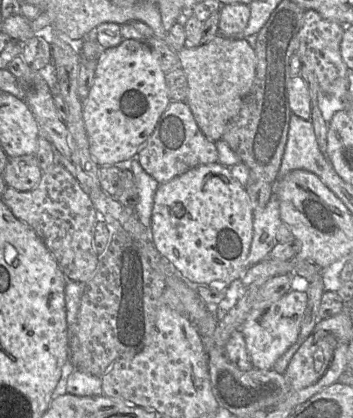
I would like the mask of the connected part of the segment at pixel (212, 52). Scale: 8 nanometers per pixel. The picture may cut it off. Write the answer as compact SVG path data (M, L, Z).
M218 34L206 44L183 47L177 54L188 81L186 103L202 133L213 142L220 140L254 83L255 51L245 38L227 38Z

